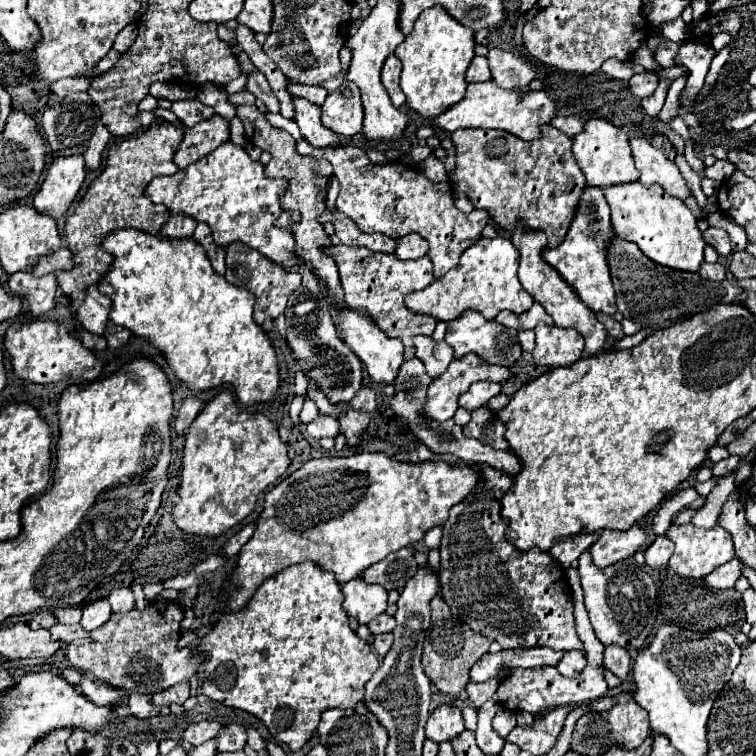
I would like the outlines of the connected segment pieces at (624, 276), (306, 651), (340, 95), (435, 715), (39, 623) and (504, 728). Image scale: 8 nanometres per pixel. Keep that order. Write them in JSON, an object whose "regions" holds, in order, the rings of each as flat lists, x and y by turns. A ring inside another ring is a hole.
{"regions":[[[618,237,612,241,608,249,610,257,610,275,616,289,616,307,626,317,632,319,642,329,658,331,680,323,696,313,712,309,718,303,732,303,740,293,738,285,730,285,724,281,706,281,700,279,698,273,690,271,676,271,664,265,650,261,640,249,628,241,620,241]],[[306,561,306,563,298,563,298,565,292,565,284,571,280,571,278,575,266,579,262,583,262,587,258,587,258,591,254,593,254,597,250,599,250,603,246,607,242,607,240,611,224,611,220,615,220,619,214,623,214,627,202,637,200,645,198,645,198,651,204,653,204,695,218,701,218,703,224,703,228,707,236,707,236,709,242,709,242,711,248,711,252,715,256,715,270,731,272,737,276,737,278,741,286,743,292,751,298,751,310,737,312,733,316,731,318,727,318,721,320,721,320,715,322,711,326,709,332,709,332,707,342,707,342,709,354,709,358,701,364,699,364,685,366,681,374,675,374,671,380,667,380,659,376,653,370,651,370,645,366,641,362,641,346,623,348,623,348,615,344,613,342,609,342,591,340,591,340,585,334,577,334,573,330,571,324,571,320,565,312,563,312,561],[262,651,268,651,268,657,262,657]],[[344,81,336,91,328,93,322,105,322,123,338,135,352,137,362,131,362,103,356,85]],[[438,705,430,713,430,719,426,723,426,737,436,743,450,741,456,735,460,735,462,731,464,731,462,713,454,705]],[[38,611,38,613,34,613,34,619,30,621,30,627,32,629,40,629,40,627,50,629,54,623,56,623,56,617,50,611]],[[504,707,498,709,494,717,494,731,500,733,500,737,506,737,516,727,516,715,512,711,506,711]]]}

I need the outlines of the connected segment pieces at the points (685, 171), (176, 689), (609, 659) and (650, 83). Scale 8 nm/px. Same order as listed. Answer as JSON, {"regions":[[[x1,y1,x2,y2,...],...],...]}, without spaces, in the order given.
{"regions":[[[672,149,668,159,676,163,688,187,691,189,693,196,695,196,698,206,702,209,706,217,709,214,706,210,707,196,704,195,701,189,700,177,691,169,684,154,677,153,675,149]],[[182,681,182,683,176,683,176,685,172,685,170,689,166,689,162,693,152,695,152,701,156,705,172,705,172,703,182,705,188,697,190,697,190,683]],[[606,645,604,647,604,667,610,669,616,677,626,679,630,671,630,655,620,645]],[[644,71,644,73,634,75,628,81,628,87,638,97,650,97,656,91,656,87,658,87,658,77,652,71]]]}

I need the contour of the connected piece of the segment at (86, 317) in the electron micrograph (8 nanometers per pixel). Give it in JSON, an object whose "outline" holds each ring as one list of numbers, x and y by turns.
{"outline":[[90,285,84,293,86,293,84,303,74,311,74,317,80,321,80,325,86,331,102,335,104,327,106,327,106,321,108,321,112,301,110,301,110,297,102,295,96,289,96,285]]}

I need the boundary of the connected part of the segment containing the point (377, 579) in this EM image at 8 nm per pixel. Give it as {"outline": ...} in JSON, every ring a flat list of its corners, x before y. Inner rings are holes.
{"outline":[[404,547,396,553,390,553,384,561,378,561,376,565,368,567,362,577,368,583,378,583,384,589,402,589,408,579,412,579,418,571,418,563,414,559,414,547]]}

